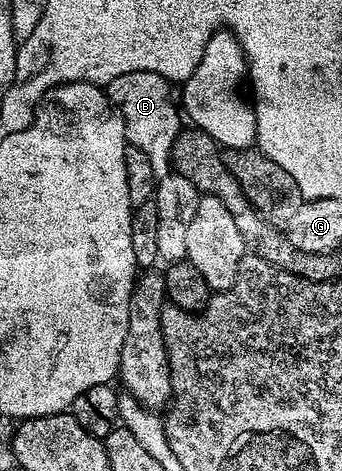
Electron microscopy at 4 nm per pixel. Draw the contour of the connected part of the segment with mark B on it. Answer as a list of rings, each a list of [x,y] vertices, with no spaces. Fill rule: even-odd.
[[[132,71],[121,74],[106,85],[106,95],[120,110],[124,120],[124,132],[126,143],[135,149],[143,151],[150,161],[151,172],[157,180],[170,175],[172,171],[172,150],[177,136],[182,131],[183,123],[178,107],[175,108],[175,98],[171,96],[170,81],[159,74],[150,71]]]

